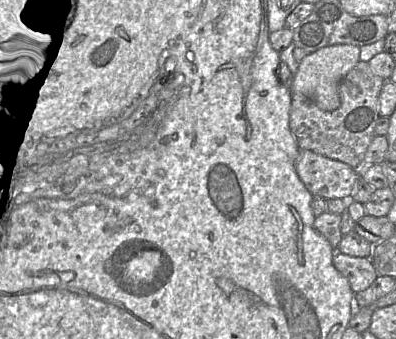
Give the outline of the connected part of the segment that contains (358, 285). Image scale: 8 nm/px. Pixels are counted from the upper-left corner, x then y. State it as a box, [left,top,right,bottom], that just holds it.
[333,252,378,294]

